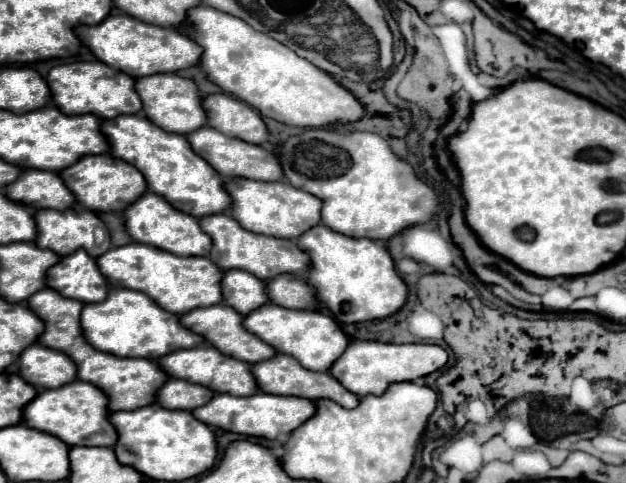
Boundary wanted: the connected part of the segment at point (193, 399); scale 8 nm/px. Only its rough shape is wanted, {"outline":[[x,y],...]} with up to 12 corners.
{"outline":[[169,378],[157,404],[193,410],[215,394],[199,384]]}

